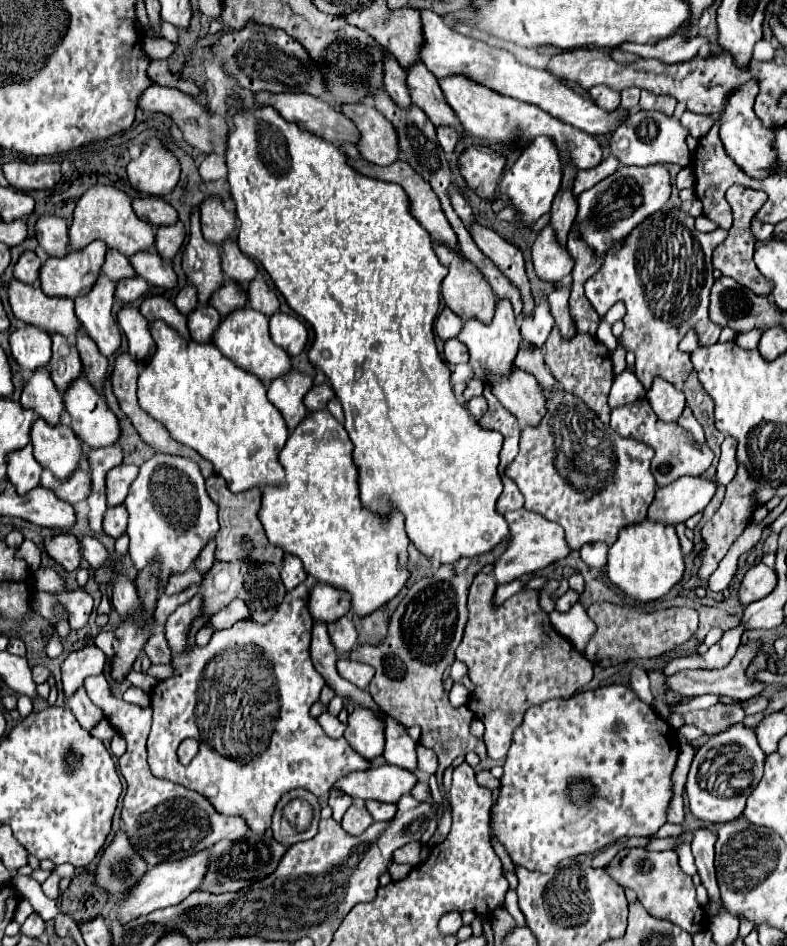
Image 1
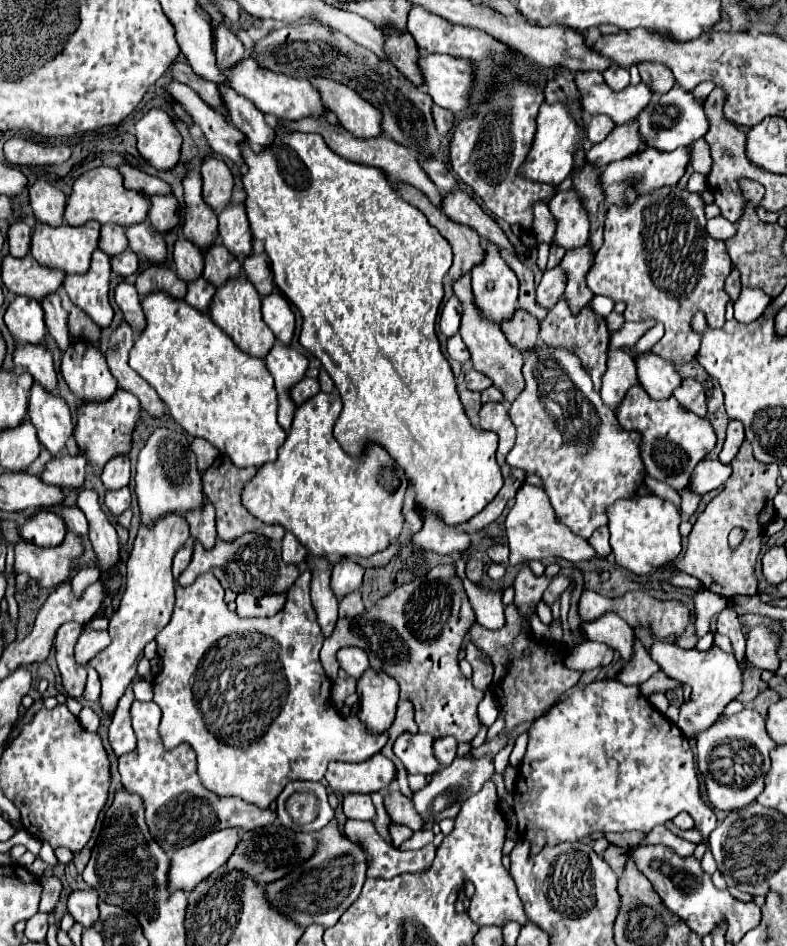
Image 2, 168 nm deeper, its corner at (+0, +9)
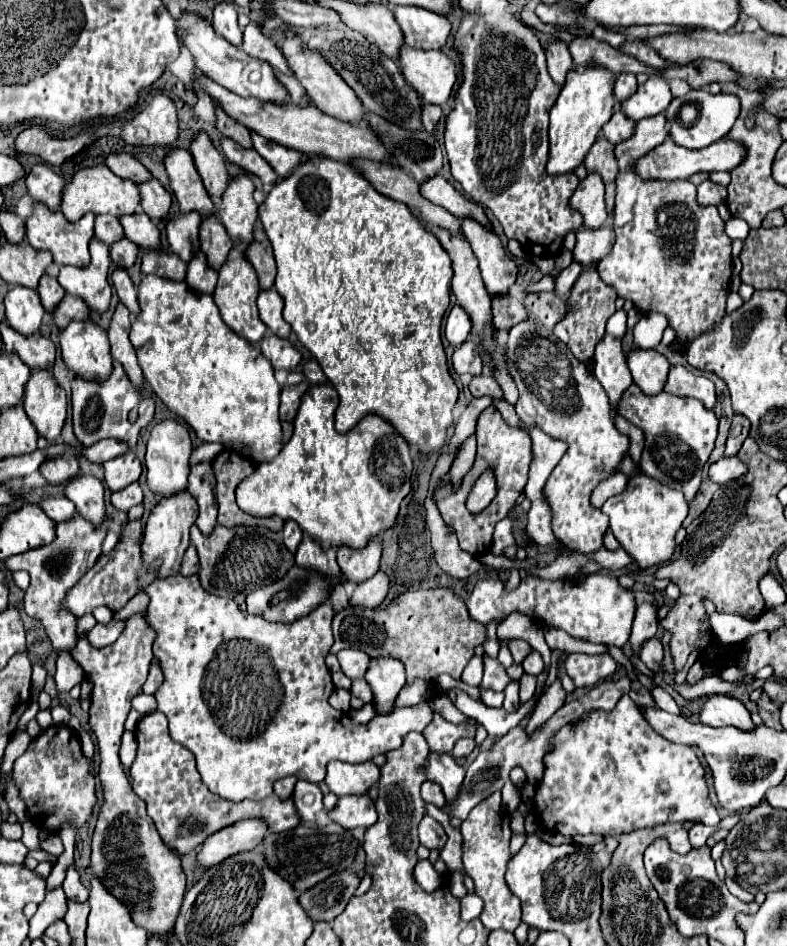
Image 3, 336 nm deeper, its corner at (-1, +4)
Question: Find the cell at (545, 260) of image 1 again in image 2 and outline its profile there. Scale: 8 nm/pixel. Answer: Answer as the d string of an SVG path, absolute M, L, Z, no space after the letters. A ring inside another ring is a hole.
M577 190L557 192L549 202L549 210L557 218L553 244L571 250L589 242L589 218L585 216L585 208L581 208L581 196L577 196Z

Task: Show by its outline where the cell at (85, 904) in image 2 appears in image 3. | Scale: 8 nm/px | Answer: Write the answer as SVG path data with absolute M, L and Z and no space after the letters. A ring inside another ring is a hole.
M72 865L66 871L66 879L64 879L62 887L64 887L64 893L70 901L76 901L76 903L86 903L88 901L88 889L80 883L80 877L78 877L78 873Z

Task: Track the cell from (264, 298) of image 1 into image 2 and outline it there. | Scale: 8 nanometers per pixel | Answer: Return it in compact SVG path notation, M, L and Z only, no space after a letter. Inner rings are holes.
M265 252L249 254L243 260L243 272L261 296L267 296L273 290L273 274L269 268L269 256Z

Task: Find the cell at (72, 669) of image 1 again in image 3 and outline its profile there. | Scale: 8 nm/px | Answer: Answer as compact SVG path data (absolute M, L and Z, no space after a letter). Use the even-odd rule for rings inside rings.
M110 621L110 623L106 623L106 625L96 625L88 635L86 635L86 639L88 639L88 643L92 645L92 647L96 647L96 649L102 649L102 647L108 647L108 645L112 645L118 637L120 637L120 631L124 629L124 621Z

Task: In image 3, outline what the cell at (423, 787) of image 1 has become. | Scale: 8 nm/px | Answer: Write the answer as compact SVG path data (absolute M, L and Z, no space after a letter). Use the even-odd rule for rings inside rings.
M424 781L424 783L422 783L420 795L422 795L422 799L424 799L426 803L432 803L432 805L436 805L436 807L442 807L442 805L446 803L446 797L444 797L440 785L436 785L436 783L432 783L432 781Z

